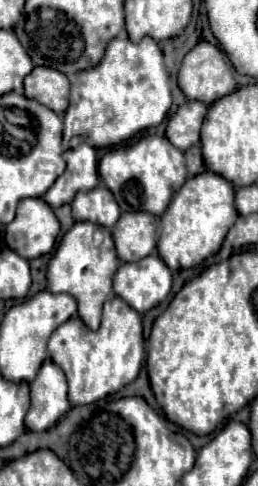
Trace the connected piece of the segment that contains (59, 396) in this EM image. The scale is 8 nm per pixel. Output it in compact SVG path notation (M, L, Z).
M50 357L42 363L42 369L30 383L30 399L32 403L24 419L24 425L30 431L50 429L70 409L66 397L66 377Z

